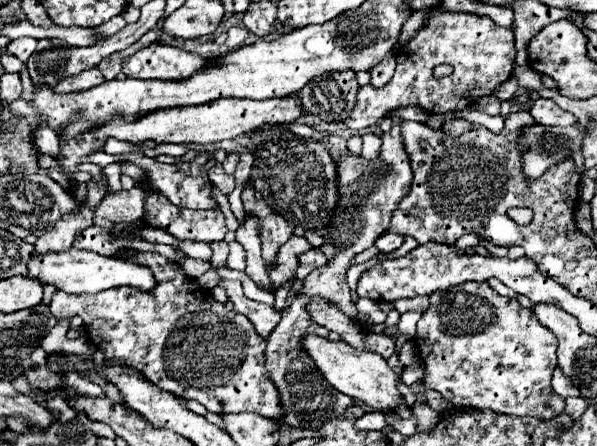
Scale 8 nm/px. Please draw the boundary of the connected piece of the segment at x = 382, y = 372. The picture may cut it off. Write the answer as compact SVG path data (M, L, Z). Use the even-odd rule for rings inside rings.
M307 336L303 340L303 348L309 352L309 356L315 360L317 368L325 376L325 380L335 386L339 392L351 396L353 400L359 400L367 404L371 410L395 410L399 404L403 404L403 394L397 390L399 376L389 368L387 360L375 352L361 352L339 342L329 342L319 336Z

